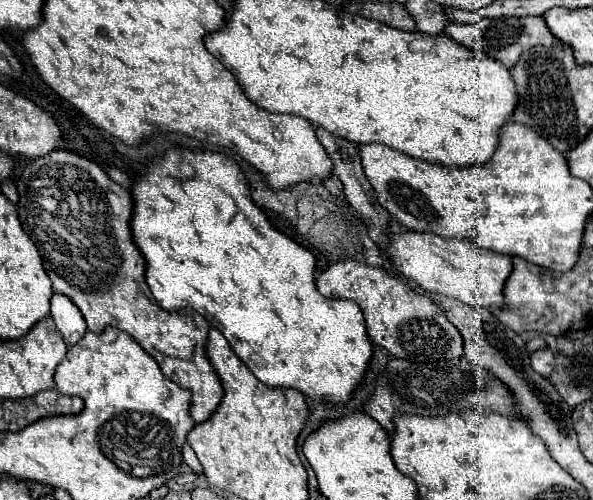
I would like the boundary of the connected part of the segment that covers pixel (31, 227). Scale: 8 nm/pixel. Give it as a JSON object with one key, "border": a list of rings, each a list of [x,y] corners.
{"border":[[[54,150],[54,152],[50,152],[50,154],[44,156],[44,158],[36,158],[36,160],[28,162],[28,164],[24,166],[24,170],[22,170],[22,176],[18,176],[18,180],[16,180],[16,188],[18,188],[18,194],[20,194],[20,202],[18,202],[18,218],[20,218],[20,224],[22,224],[24,232],[30,236],[30,240],[36,244],[36,248],[38,248],[42,260],[44,260],[44,270],[46,270],[46,274],[48,274],[50,280],[52,280],[54,292],[60,292],[60,294],[68,296],[68,298],[80,308],[80,312],[82,312],[82,316],[84,316],[84,320],[86,320],[90,332],[102,332],[106,326],[114,326],[114,328],[120,328],[120,330],[128,332],[128,334],[158,362],[162,374],[164,374],[168,380],[172,380],[172,382],[178,384],[180,388],[192,392],[190,418],[192,418],[196,424],[208,420],[210,414],[212,414],[212,412],[216,410],[216,406],[220,404],[220,398],[222,398],[220,380],[218,380],[218,376],[216,376],[214,368],[210,366],[210,362],[208,362],[208,358],[206,358],[206,352],[204,352],[206,336],[208,336],[210,324],[208,324],[198,312],[194,312],[194,310],[166,312],[166,310],[158,308],[158,304],[156,304],[156,300],[154,300],[154,296],[152,296],[152,292],[150,292],[150,288],[148,288],[148,284],[146,284],[146,280],[144,280],[144,258],[140,256],[140,252],[136,250],[136,246],[132,244],[132,238],[130,238],[130,226],[128,226],[130,216],[132,216],[132,198],[130,198],[130,192],[128,192],[126,188],[122,188],[120,184],[116,184],[116,182],[104,172],[104,168],[102,168],[100,164],[96,164],[96,162],[92,162],[92,160],[88,160],[88,158],[80,156],[80,154],[66,152],[66,150]]]}

